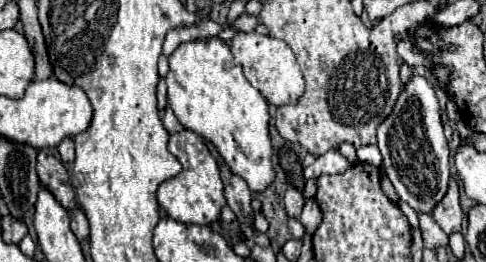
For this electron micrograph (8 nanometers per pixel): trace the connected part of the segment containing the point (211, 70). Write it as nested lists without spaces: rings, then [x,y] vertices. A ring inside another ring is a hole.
[[[208,38],[208,40],[192,40],[192,42],[182,42],[170,56],[170,72],[166,74],[166,86],[168,86],[168,106],[174,110],[176,118],[182,122],[184,128],[200,134],[208,142],[216,146],[224,162],[230,166],[232,174],[242,176],[252,192],[262,192],[272,180],[274,180],[274,170],[272,170],[272,144],[268,136],[268,104],[264,96],[244,78],[242,66],[232,66],[226,58],[234,58],[230,52],[230,46],[222,42],[220,38]]]

